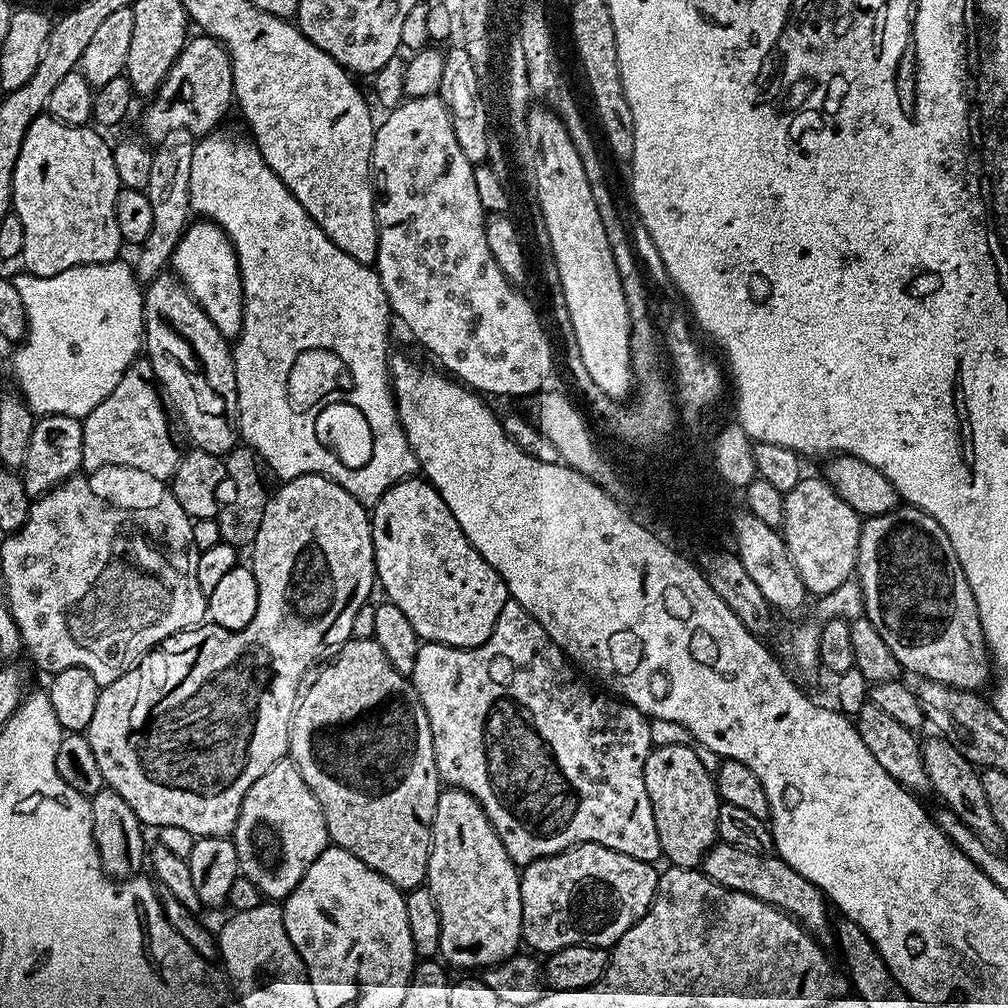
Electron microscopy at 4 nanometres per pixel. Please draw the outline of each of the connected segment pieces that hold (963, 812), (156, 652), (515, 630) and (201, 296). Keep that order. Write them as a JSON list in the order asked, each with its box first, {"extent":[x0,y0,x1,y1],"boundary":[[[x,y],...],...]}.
[{"extent":[921,737,1006,850],"boundary":[[[933,737],[921,743],[923,764],[933,793],[937,793],[943,800],[942,804],[950,809],[959,820],[966,822],[966,826],[970,826],[970,830],[978,833],[986,843],[991,844],[997,850],[1003,849],[1006,841],[1002,830],[994,822],[994,814],[990,811],[979,769],[967,760],[948,739]]]},{"extent":[86,476,377,837],"boundary":[[[299,476],[293,480],[285,480],[269,495],[266,514],[262,514],[262,526],[258,526],[258,538],[250,545],[252,561],[250,567],[258,582],[258,610],[254,610],[254,618],[250,618],[250,626],[237,632],[226,630],[222,626],[205,622],[199,628],[188,628],[184,632],[166,638],[155,649],[143,656],[135,666],[122,678],[103,685],[100,689],[98,706],[94,706],[94,718],[90,718],[90,726],[86,733],[90,747],[94,750],[95,761],[102,772],[105,785],[113,788],[130,805],[130,810],[139,818],[144,826],[153,824],[156,830],[168,826],[178,826],[188,830],[192,836],[231,837],[236,831],[238,814],[242,806],[242,798],[246,798],[246,790],[274,766],[274,762],[285,759],[289,755],[288,735],[292,729],[292,713],[296,711],[298,697],[305,683],[304,671],[323,654],[324,651],[335,650],[345,644],[354,630],[354,617],[358,610],[369,603],[372,584],[377,583],[376,555],[372,545],[372,522],[370,512],[365,505],[358,502],[338,482],[325,476]]]},{"extent":[410,598,662,866],"boundary":[[[509,598],[502,606],[498,622],[485,644],[480,644],[476,648],[455,648],[449,644],[421,643],[418,658],[414,658],[414,670],[410,679],[430,722],[430,734],[434,742],[434,762],[441,781],[445,785],[469,792],[476,799],[478,806],[482,806],[486,818],[494,826],[502,846],[506,846],[506,854],[510,854],[510,858],[517,866],[565,852],[576,844],[601,844],[610,850],[630,854],[630,858],[638,858],[642,862],[655,865],[656,859],[659,861],[662,853],[658,842],[658,826],[654,826],[654,810],[650,806],[650,794],[646,794],[644,777],[646,758],[654,747],[650,738],[649,717],[639,712],[632,704],[607,691],[595,692],[586,681],[580,680],[579,675],[581,676],[581,673],[552,641],[550,634],[546,634],[544,627],[517,600]]]},{"extent":[170,218,244,338],"boundary":[[[203,218],[193,219],[174,250],[170,268],[188,287],[188,293],[199,302],[202,310],[206,310],[210,322],[218,326],[223,336],[235,338],[240,335],[244,317],[244,290],[240,277],[240,263],[234,246],[217,224]]]}]

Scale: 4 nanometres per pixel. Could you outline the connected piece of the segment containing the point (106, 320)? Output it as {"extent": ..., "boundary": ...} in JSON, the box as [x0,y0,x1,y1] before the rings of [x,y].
{"extent":[11,258,144,418],"boundary":[[[117,258],[101,264],[74,266],[70,270],[62,270],[62,274],[54,274],[53,276],[33,276],[27,270],[20,270],[17,276],[13,275],[11,277],[11,281],[22,298],[22,306],[26,306],[26,318],[28,319],[28,334],[17,347],[21,348],[12,356],[12,372],[16,375],[17,384],[15,384],[15,387],[37,417],[49,416],[50,414],[66,414],[67,416],[79,416],[81,418],[88,416],[90,410],[94,410],[94,406],[98,406],[98,402],[102,402],[102,398],[106,398],[110,394],[110,390],[114,390],[114,386],[118,386],[122,374],[126,374],[126,370],[142,352],[144,342],[144,294],[140,281],[136,279],[133,265],[129,261],[127,264],[124,258]]]}

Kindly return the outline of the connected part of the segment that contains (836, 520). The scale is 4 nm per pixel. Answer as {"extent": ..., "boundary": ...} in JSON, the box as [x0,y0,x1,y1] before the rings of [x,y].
{"extent":[782,475,862,598],"boundary":[[[805,475],[794,490],[784,493],[782,535],[792,565],[798,570],[805,588],[819,598],[853,579],[858,568],[856,559],[862,517],[838,498],[827,480],[816,476]]]}

